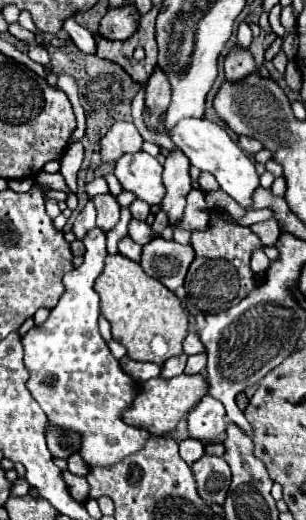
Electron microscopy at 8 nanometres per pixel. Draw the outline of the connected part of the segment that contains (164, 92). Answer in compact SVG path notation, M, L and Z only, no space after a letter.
M156 66L154 74L146 82L146 106L150 108L150 124L148 128L156 124L156 118L166 112L170 104L170 82L166 82L166 74L162 74L162 68Z

